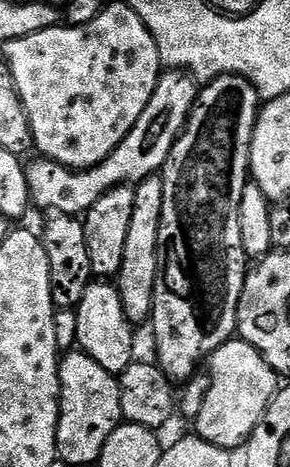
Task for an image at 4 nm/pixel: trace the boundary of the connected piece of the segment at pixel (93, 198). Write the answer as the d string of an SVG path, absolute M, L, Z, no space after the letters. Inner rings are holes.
M163 74L156 85L156 93L152 93L152 101L148 101L148 109L140 113L140 121L132 125L128 137L120 141L118 148L105 161L87 171L75 171L45 157L35 158L35 163L26 167L26 180L30 186L33 206L43 207L46 213L82 217L88 208L96 205L96 201L100 201L100 197L104 197L104 193L112 188L136 185L141 179L159 174L166 165L175 141L186 128L188 117L198 100L199 90L193 75Z

